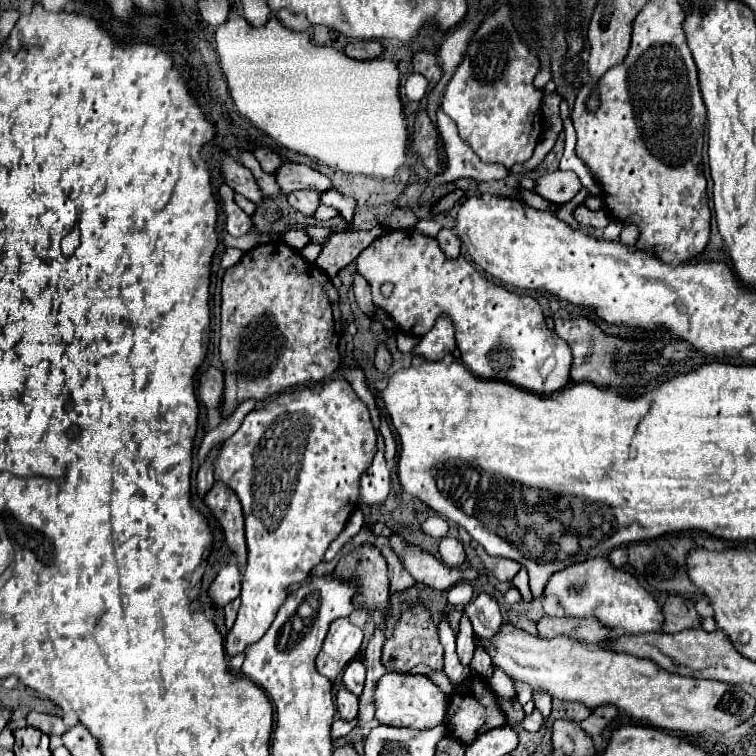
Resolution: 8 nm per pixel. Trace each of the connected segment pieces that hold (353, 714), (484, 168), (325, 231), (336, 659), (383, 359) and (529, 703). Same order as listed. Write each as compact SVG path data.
M339 688L337 696L335 696L335 706L343 720L353 720L353 718L357 718L359 698L351 696L351 692L347 692L347 688Z
M437 110L437 124L439 134L445 142L445 152L449 158L449 168L445 174L435 176L427 181L427 188L421 197L421 204L425 204L431 197L435 186L443 182L455 182L459 178L473 178L473 180L503 180L509 176L509 170L503 168L503 164L485 164L479 160L479 156L471 150L467 142L457 132L455 122L443 112Z
M295 226L295 230L305 230L315 244L323 244L331 234L329 228L317 228L317 226Z
M337 618L323 642L323 648L317 656L317 670L319 674L335 680L337 674L355 658L361 648L363 632L361 628L353 626L349 618Z
M381 344L379 348L377 348L377 356L375 356L375 368L383 374L383 376L387 376L387 370L389 370L389 366L391 366L391 354L389 354L389 350Z
M513 680L513 686L515 686L515 690L517 690L517 702L525 708L523 712L525 714L531 714L533 712L533 698L531 698L531 686L529 684L525 684L525 682L519 682L519 680Z

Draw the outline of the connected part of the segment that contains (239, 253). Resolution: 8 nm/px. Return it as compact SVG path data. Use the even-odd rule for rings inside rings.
M227 248L222 260L221 266L226 270L236 265L244 256L244 252L238 248Z

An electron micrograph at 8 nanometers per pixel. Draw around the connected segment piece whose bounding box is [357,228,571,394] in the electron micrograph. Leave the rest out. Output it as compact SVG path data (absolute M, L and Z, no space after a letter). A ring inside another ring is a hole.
M415 228L391 230L359 254L357 272L369 282L375 306L409 336L425 336L435 326L437 316L447 314L455 326L461 360L475 376L511 382L537 394L557 392L569 382L571 348L547 328L537 300L495 286L463 256L445 258L435 238ZM383 282L395 286L389 298L379 292Z

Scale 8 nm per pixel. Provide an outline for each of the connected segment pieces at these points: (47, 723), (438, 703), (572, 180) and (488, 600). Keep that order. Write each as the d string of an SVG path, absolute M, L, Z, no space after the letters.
M31 712L27 716L27 724L33 726L33 728L37 728L37 730L41 730L41 732L45 732L45 734L49 734L49 736L53 736L53 734L61 736L63 732L67 732L67 726L65 726L65 722L63 722L61 716Z
M387 672L375 684L375 718L379 724L397 726L397 728L413 728L427 730L443 724L447 710L447 696L425 676L403 676Z
M551 172L535 180L535 192L553 204L565 204L581 190L581 182L575 172Z
M481 592L477 598L473 598L467 606L465 612L473 624L473 632L481 638L493 638L499 634L501 626L503 626L503 618L501 618L501 610L499 604L493 596L489 596L487 592Z

